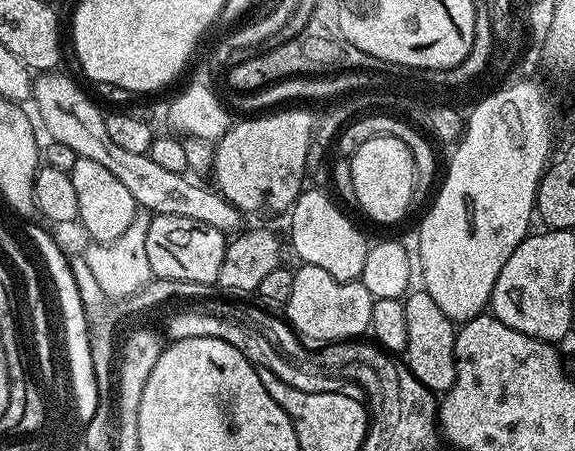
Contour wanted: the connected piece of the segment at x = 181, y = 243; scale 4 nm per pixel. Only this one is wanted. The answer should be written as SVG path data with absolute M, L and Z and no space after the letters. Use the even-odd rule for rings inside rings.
M155 213L150 217L148 239L144 239L144 244L148 251L148 267L155 278L162 278L164 280L188 280L191 283L204 283L213 286L220 275L220 263L224 263L224 251L228 244L228 237L227 234L222 233L216 227L208 227L208 223L200 223L196 219L184 219L184 215L160 215L159 213Z

